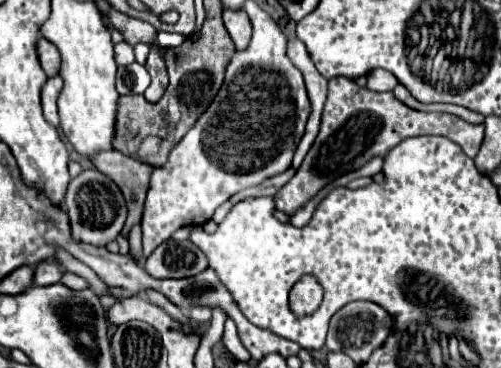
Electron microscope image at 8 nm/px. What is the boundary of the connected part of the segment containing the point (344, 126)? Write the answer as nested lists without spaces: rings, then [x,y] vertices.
[[[345,76],[331,78],[321,130],[295,176],[283,186],[283,190],[279,190],[279,194],[275,194],[275,206],[277,210],[291,216],[335,178],[365,166],[375,156],[385,158],[387,150],[395,148],[405,138],[431,132],[441,132],[441,136],[459,144],[469,158],[475,158],[485,136],[485,126],[469,124],[455,114],[419,112],[399,102],[393,92],[373,92],[369,88],[359,88],[351,78]]]

